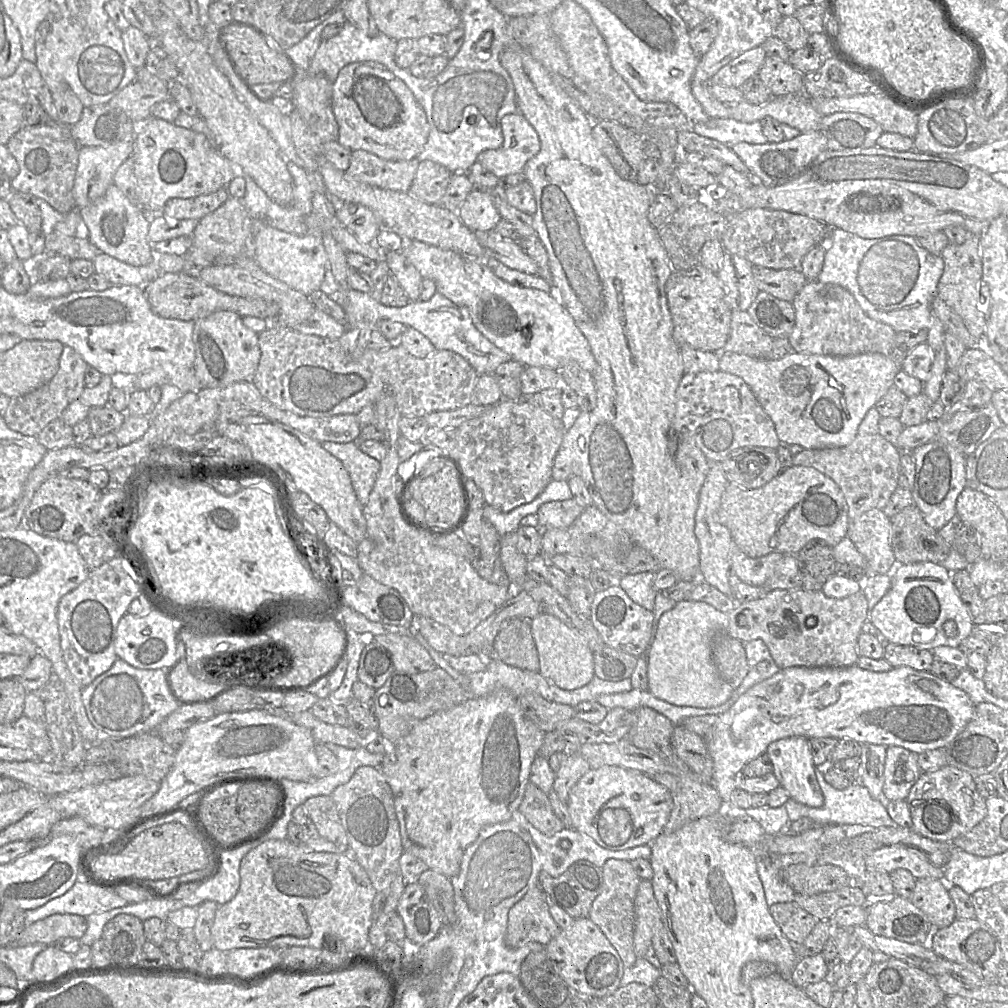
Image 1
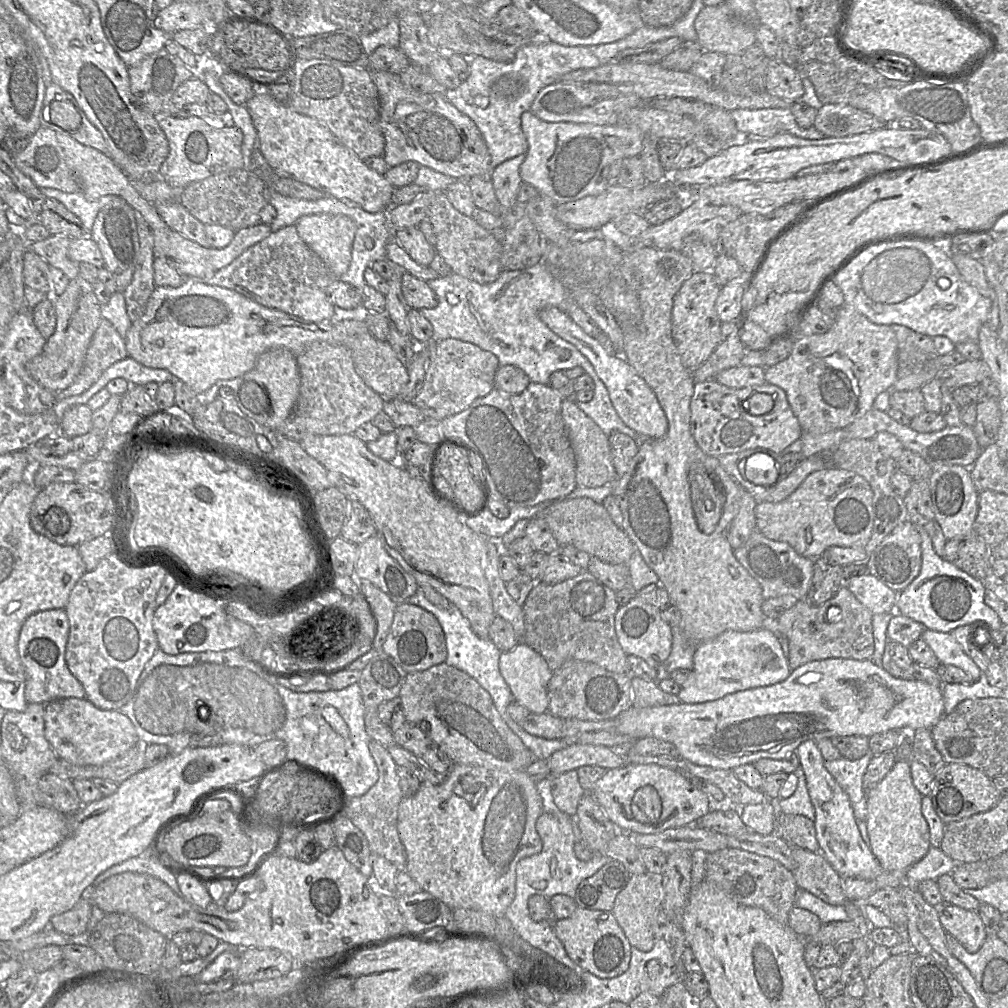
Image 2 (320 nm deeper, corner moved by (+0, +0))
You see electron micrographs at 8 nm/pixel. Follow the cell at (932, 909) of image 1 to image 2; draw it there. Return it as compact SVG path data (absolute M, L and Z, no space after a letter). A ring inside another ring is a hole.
M945 901L934 907L946 933L954 936L970 953L980 949L987 932L977 911L966 910Z

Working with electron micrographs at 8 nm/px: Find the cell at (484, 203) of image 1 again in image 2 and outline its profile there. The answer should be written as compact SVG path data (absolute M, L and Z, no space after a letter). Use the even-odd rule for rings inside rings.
M525 154L507 159L491 171L490 181L502 211L517 203L517 193L522 184L519 169L524 159Z

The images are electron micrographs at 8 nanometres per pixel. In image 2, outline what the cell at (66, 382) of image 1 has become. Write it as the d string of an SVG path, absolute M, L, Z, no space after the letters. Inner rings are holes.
M102 318L88 347L80 374L69 387L56 393L56 400L82 394L100 378L106 369L127 356L124 337L110 321Z

